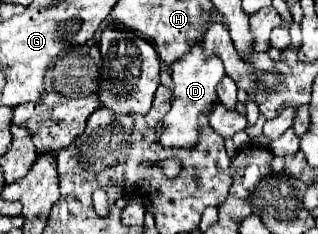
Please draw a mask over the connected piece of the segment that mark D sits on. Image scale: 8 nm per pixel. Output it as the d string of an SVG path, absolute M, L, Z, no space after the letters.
M200 46L192 48L182 60L174 62L172 66L172 80L174 80L174 90L172 90L172 108L162 120L162 128L158 134L158 140L164 148L184 148L184 150L194 150L198 144L198 118L202 114L210 114L212 108L216 106L216 86L220 84L224 76L224 66L218 56L206 58L204 50Z

